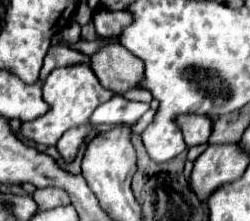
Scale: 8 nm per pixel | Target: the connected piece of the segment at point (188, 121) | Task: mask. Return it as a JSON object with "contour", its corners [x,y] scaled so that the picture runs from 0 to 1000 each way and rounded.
{"contour":[[[720,525],[712,561],[736,597],[752,670],[832,652],[832,624],[848,606],[848,543],[832,525]]]}

